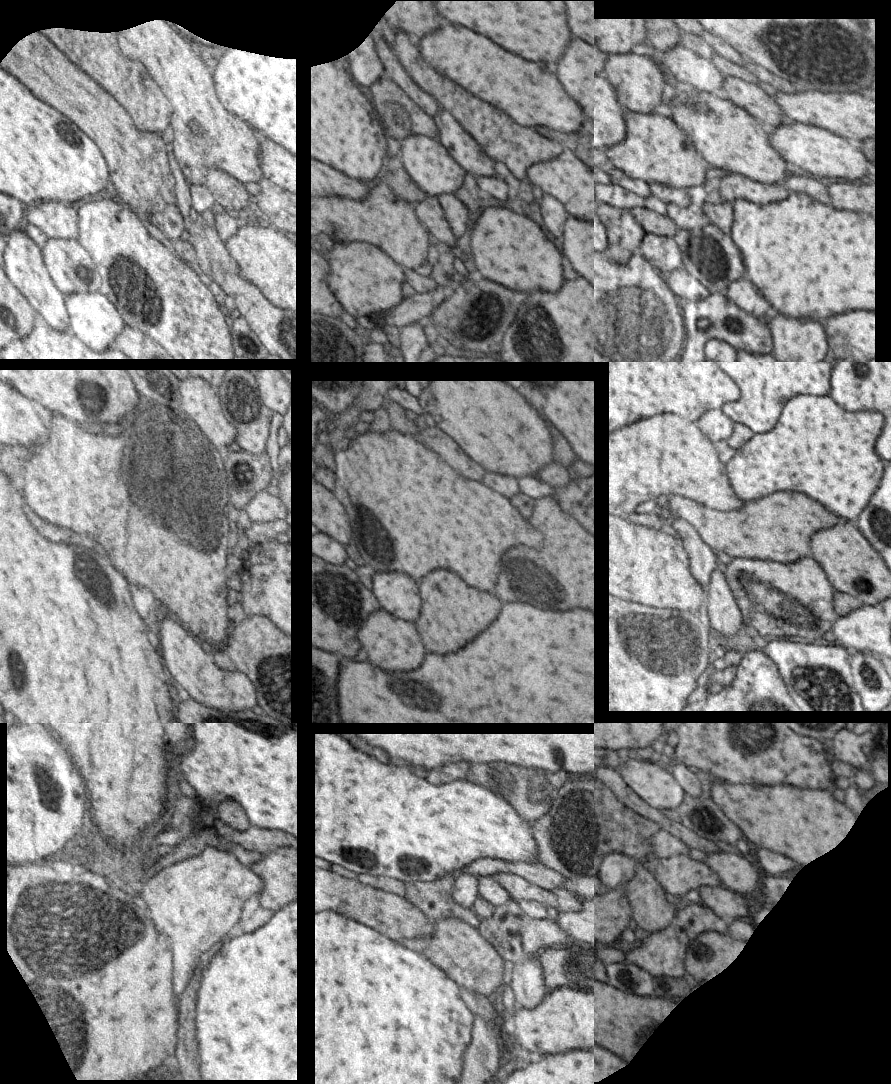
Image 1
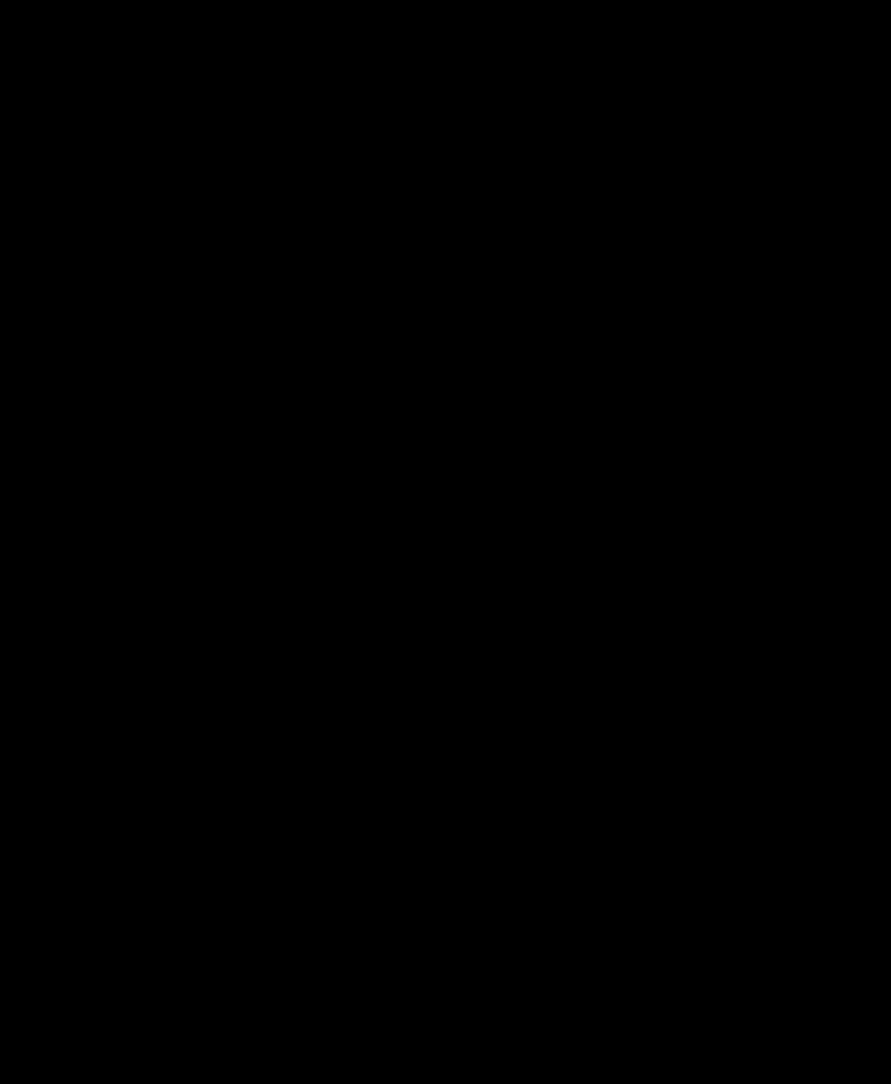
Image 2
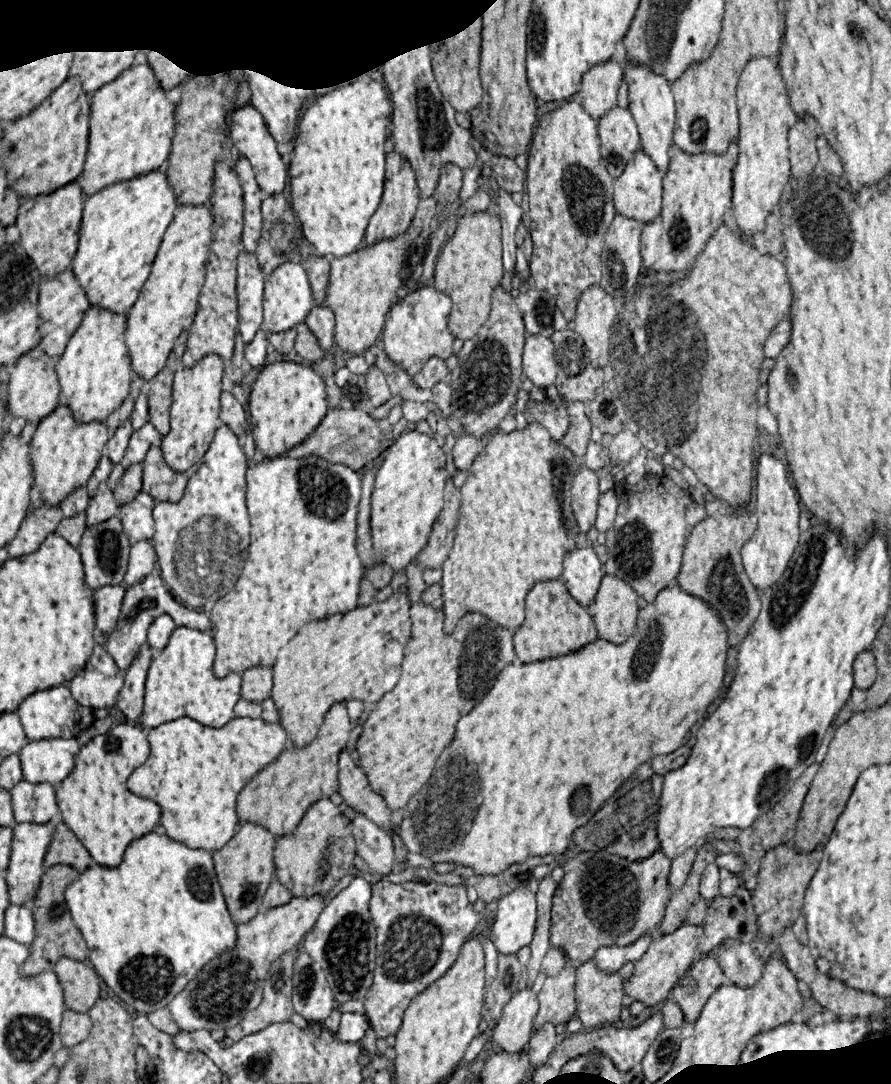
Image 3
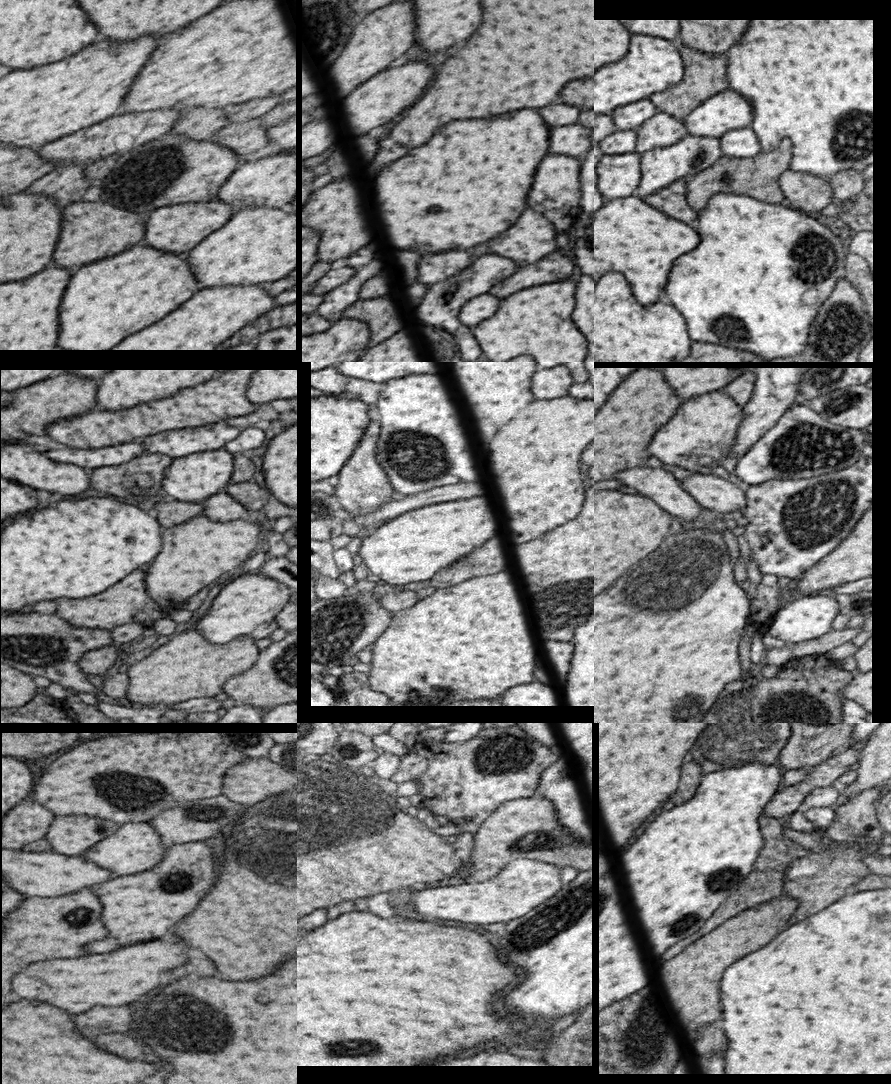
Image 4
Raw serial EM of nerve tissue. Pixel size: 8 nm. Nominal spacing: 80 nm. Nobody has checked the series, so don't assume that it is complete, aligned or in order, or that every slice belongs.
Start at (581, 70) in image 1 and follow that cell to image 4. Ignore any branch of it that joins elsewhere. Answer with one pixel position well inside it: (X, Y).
(262, 245)

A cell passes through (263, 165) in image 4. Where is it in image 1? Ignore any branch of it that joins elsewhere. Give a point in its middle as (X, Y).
(638, 81)

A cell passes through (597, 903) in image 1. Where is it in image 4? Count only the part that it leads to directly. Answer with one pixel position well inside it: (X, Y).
(887, 751)

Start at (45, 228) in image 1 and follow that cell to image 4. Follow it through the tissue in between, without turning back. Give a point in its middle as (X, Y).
(30, 822)

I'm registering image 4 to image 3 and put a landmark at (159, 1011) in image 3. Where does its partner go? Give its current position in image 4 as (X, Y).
(846, 264)

